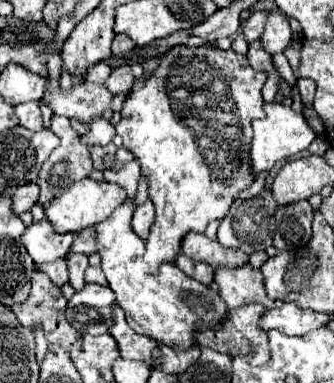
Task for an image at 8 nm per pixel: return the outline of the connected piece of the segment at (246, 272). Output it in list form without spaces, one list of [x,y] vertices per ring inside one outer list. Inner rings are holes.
[[[244,265],[238,269],[218,267],[214,281],[220,287],[220,297],[226,301],[230,309],[242,307],[248,303],[262,303],[268,309],[282,305],[282,301],[274,301],[266,295],[262,271],[250,265]]]

